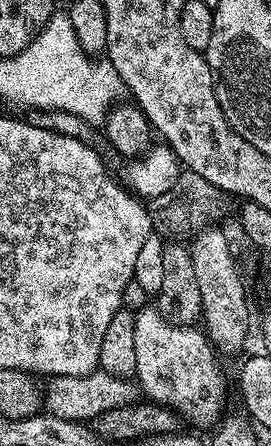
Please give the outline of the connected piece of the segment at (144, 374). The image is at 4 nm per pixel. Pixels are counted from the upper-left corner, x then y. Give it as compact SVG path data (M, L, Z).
M150 305L138 311L135 314L135 369L137 374L135 376L136 382L141 382L141 387L146 391L148 398L156 404L162 405L162 407L168 407L169 410L176 413L182 420L190 419L197 427L209 427L220 424L223 419L223 413L221 410L225 407L225 375L221 372L221 367L217 364L219 360L218 352L215 350L212 343L209 342L209 336L205 334L204 330L197 327L176 327L171 325L157 312L156 306Z

